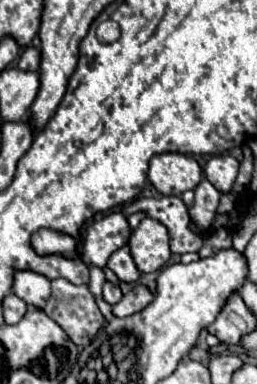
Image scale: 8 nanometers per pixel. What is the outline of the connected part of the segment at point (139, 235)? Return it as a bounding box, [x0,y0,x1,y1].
[129,218,171,272]

